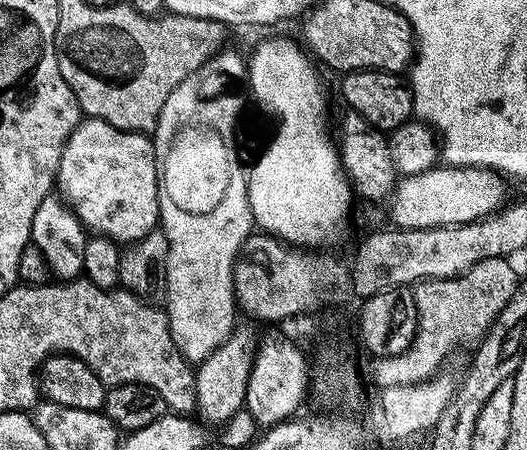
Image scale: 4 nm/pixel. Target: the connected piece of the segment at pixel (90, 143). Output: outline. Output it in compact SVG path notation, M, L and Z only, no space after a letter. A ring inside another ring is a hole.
M86 117L79 120L62 152L56 185L91 234L133 243L159 228L159 172L154 142L147 134L125 133L100 119Z

